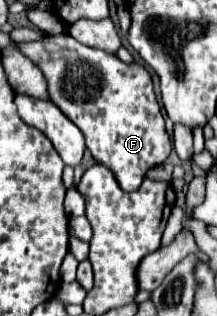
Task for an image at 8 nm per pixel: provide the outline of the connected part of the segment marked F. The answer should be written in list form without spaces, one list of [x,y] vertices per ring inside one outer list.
[[[69,33],[63,35],[45,35],[37,43],[17,45],[31,61],[39,65],[47,79],[49,99],[81,129],[85,135],[85,147],[89,149],[95,163],[105,165],[117,179],[123,191],[135,191],[143,183],[145,173],[151,167],[163,163],[171,153],[171,139],[165,131],[165,121],[161,115],[161,107],[153,93],[153,79],[143,65],[127,65],[115,55],[109,55],[101,49],[87,47],[79,43]]]

